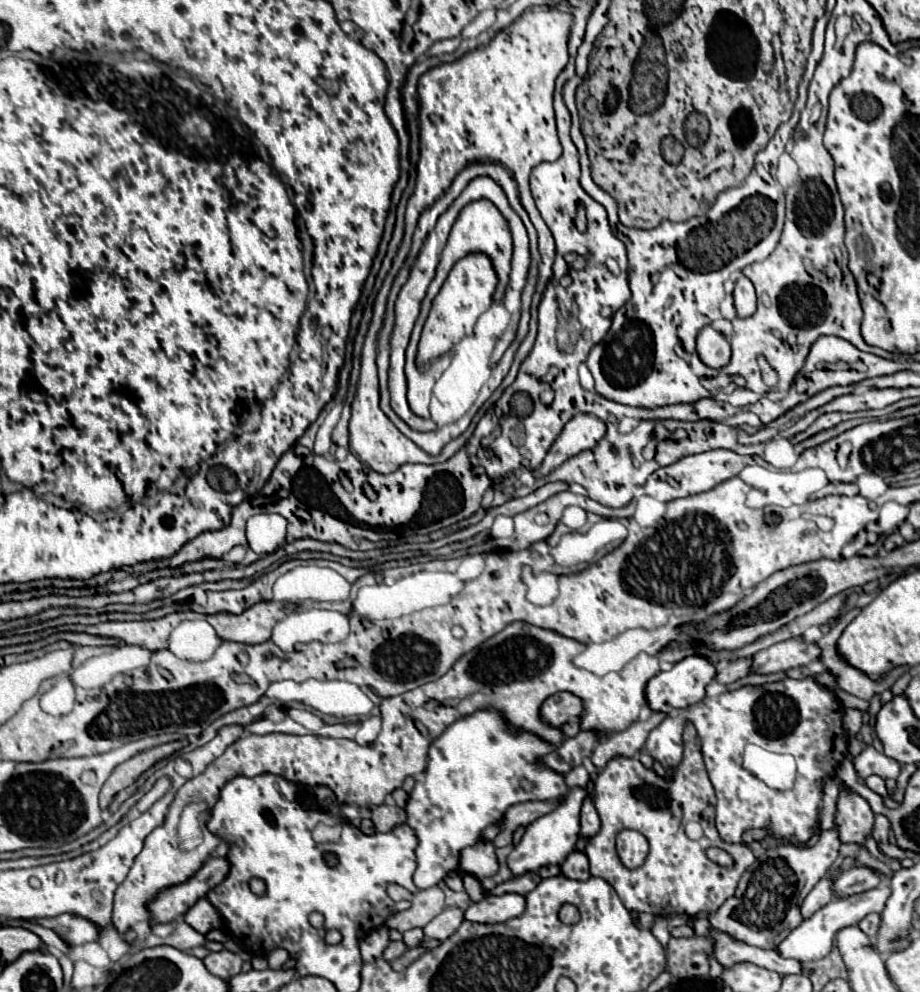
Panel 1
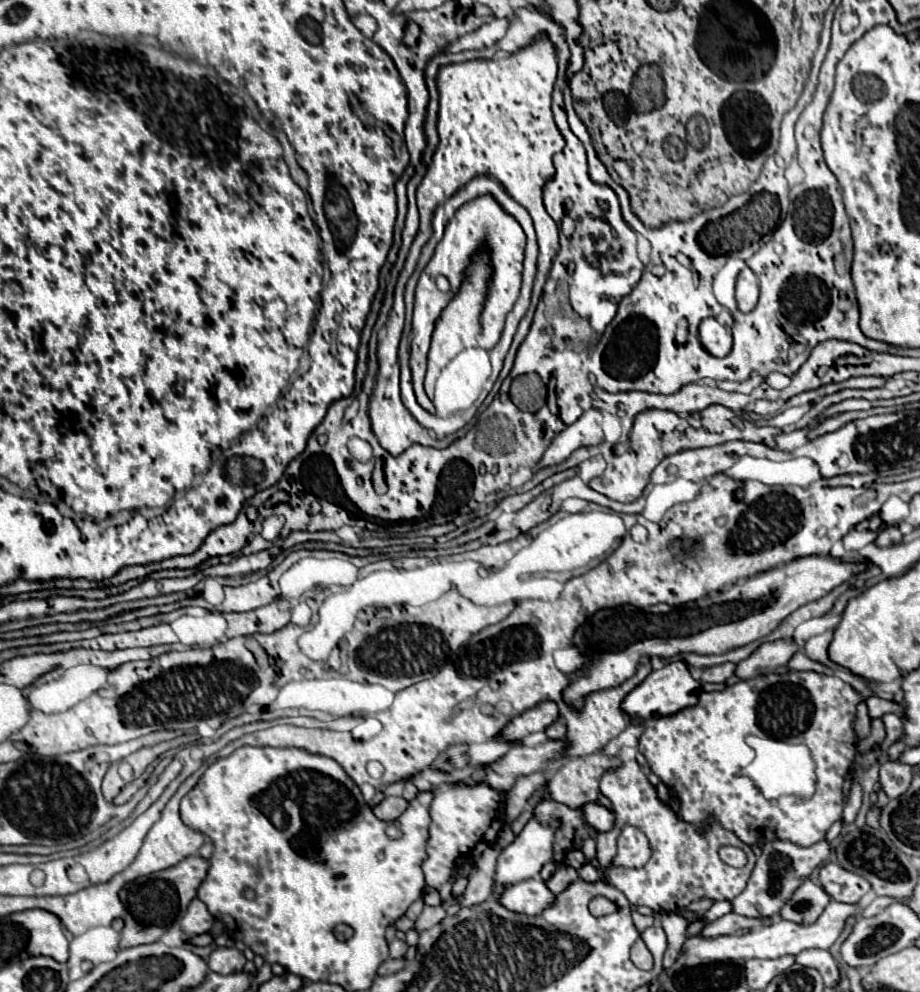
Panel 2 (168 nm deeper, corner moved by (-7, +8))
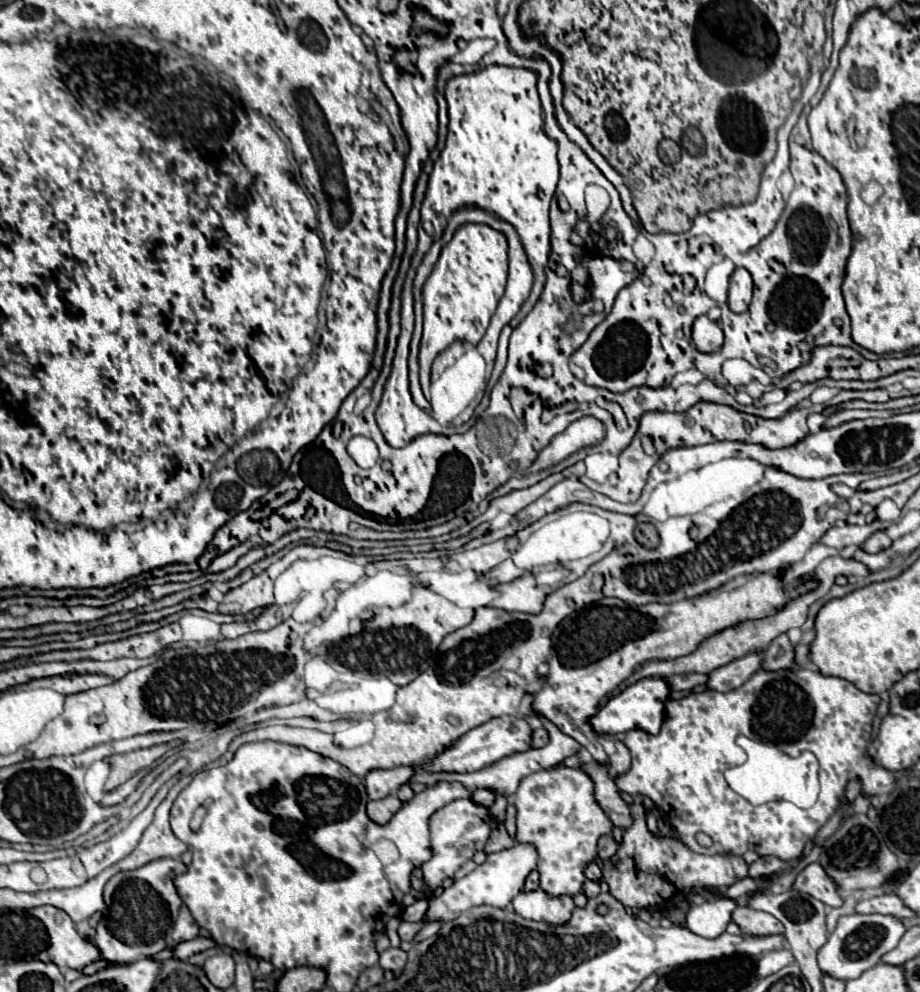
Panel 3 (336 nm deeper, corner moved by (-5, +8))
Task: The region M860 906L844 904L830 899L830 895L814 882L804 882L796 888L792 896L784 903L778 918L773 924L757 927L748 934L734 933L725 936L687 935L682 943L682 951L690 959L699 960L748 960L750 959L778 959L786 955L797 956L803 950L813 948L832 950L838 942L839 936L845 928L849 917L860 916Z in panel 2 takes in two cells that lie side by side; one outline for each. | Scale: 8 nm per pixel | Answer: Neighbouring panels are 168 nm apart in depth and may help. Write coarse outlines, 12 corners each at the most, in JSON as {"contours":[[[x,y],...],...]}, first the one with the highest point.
{"contours":[[[804,882],[778,918],[802,925],[818,920],[831,901],[814,882]],[[831,900],[818,920],[774,918],[748,934],[687,935],[690,959],[748,960],[832,950],[860,906]]]}

